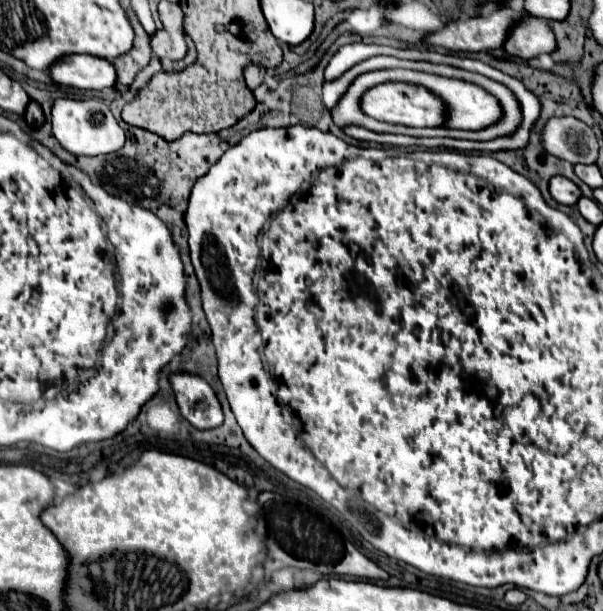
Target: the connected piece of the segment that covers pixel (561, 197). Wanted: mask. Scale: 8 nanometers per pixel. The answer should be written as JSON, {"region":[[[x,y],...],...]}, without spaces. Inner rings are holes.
{"region":[[[554,176],[550,180],[550,196],[558,202],[558,204],[564,204],[564,206],[574,206],[574,202],[578,202],[578,198],[582,196],[580,194],[580,188],[568,180],[568,178],[562,178],[562,176]]]}

